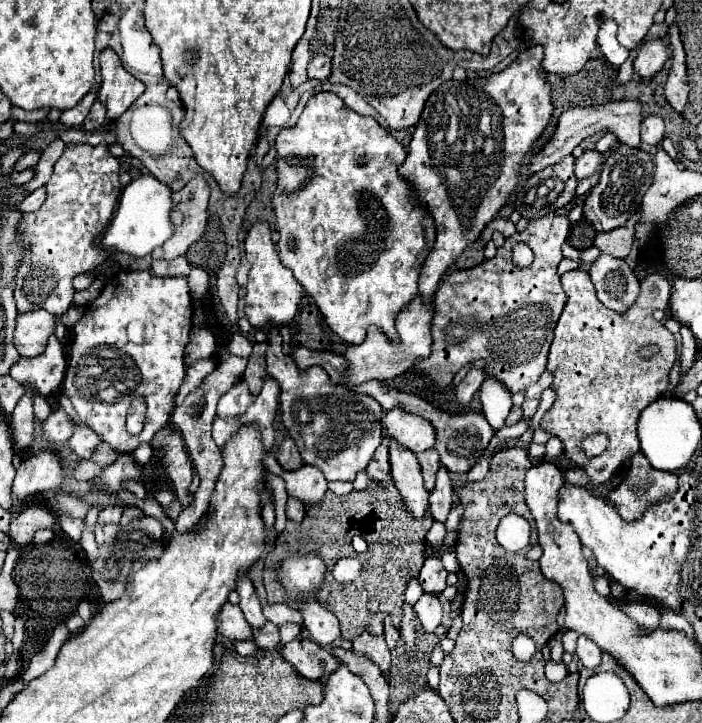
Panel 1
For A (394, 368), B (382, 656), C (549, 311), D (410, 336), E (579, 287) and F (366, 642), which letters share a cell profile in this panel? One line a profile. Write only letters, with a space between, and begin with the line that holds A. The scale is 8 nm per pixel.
A D
B F
C
E

